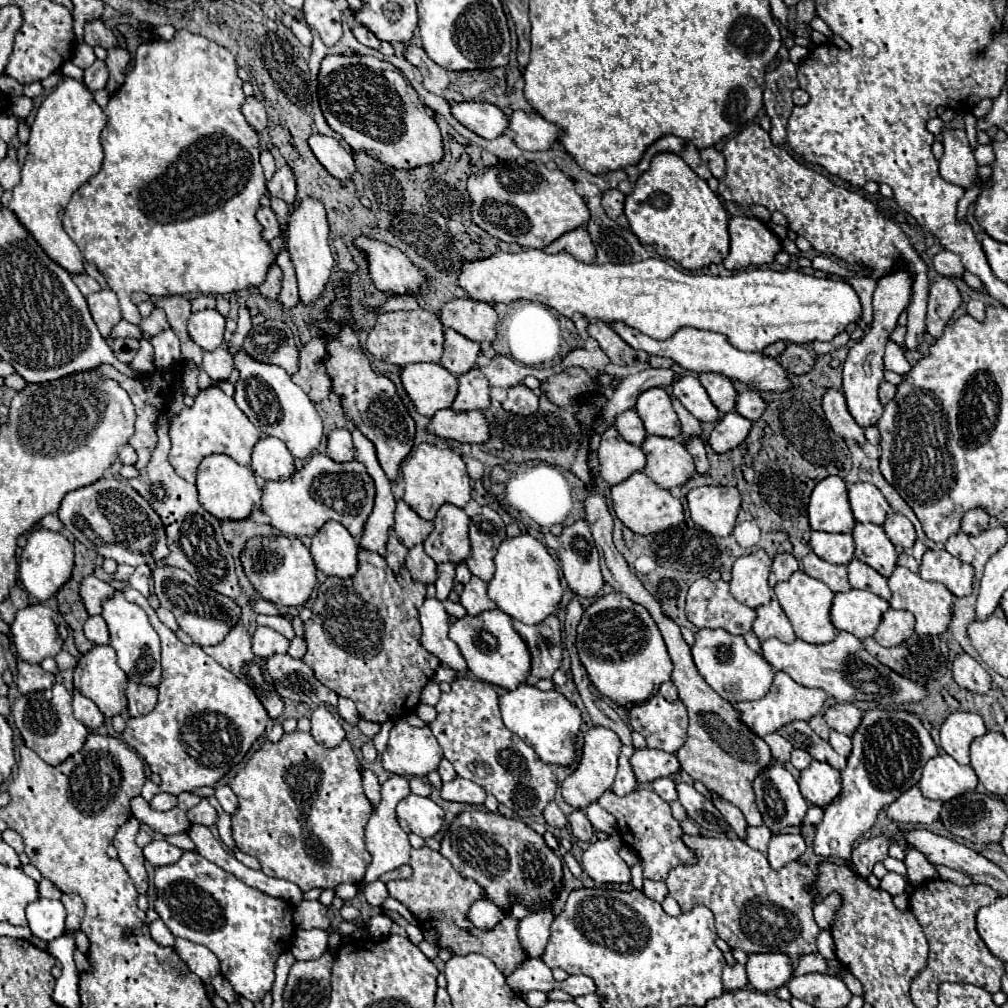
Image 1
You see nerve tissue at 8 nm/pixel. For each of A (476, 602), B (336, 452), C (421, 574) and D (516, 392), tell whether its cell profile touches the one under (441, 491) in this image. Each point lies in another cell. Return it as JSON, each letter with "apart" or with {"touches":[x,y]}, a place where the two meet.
{"A":"apart","B":"apart","C":"apart","D":"apart"}

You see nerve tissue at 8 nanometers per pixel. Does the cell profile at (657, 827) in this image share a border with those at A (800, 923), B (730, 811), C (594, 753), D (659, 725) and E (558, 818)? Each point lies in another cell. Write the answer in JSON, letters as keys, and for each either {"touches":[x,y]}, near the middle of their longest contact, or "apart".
{"A":{"touches":[683,863]},"B":"apart","C":{"touches":[602,794]},"D":"apart","E":"apart"}

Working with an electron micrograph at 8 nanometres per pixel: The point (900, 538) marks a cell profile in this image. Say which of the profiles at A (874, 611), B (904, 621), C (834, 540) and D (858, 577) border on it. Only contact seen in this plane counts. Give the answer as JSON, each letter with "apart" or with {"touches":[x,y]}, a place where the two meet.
{"A":"apart","B":"apart","C":"apart","D":"apart"}

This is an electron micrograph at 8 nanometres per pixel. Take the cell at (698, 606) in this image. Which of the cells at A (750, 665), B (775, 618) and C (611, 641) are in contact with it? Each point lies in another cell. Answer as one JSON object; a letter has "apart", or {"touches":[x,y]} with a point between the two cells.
{"A":{"touches":[723,629]},"B":{"touches":[754,619]},"C":"apart"}

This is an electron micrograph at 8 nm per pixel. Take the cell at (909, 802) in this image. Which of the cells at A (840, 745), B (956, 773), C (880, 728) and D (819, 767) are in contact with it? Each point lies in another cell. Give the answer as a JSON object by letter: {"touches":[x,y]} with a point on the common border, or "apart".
{"A":"apart","B":{"touches":[926,796]},"C":{"touches":[901,794]},"D":"apart"}

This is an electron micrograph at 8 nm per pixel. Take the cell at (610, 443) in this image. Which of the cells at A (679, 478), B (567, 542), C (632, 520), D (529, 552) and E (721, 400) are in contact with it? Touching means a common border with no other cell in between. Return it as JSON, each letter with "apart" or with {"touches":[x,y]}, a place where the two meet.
{"A":{"touches":[645,457]},"B":"apart","C":{"touches":[627,478]},"D":"apart","E":"apart"}

